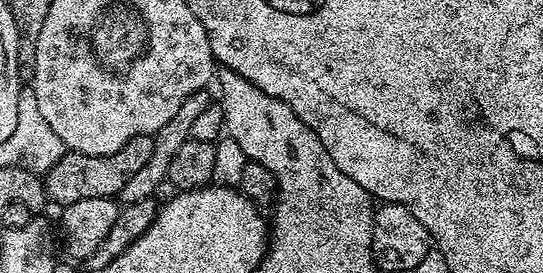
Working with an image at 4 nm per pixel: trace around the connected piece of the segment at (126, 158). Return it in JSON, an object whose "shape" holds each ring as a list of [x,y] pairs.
{"shape":[[[135,135],[122,149],[112,155],[87,155],[83,149],[69,150],[46,172],[46,195],[58,205],[85,200],[88,197],[116,197],[120,190],[146,164],[153,162],[158,143],[151,135]]]}

